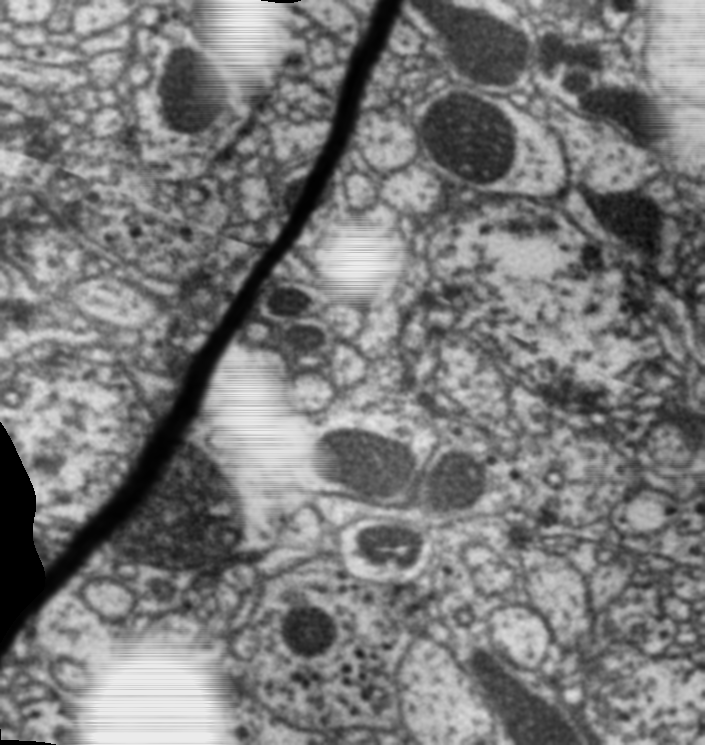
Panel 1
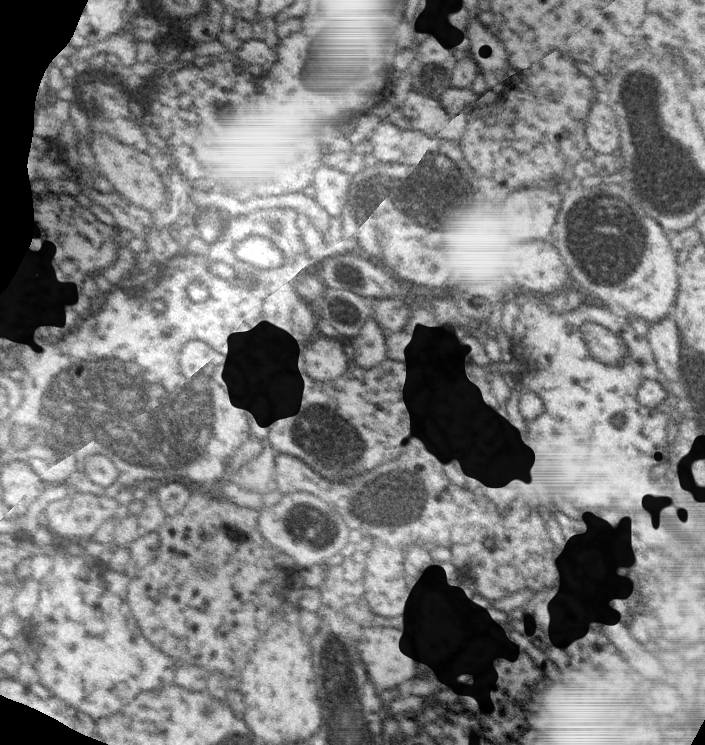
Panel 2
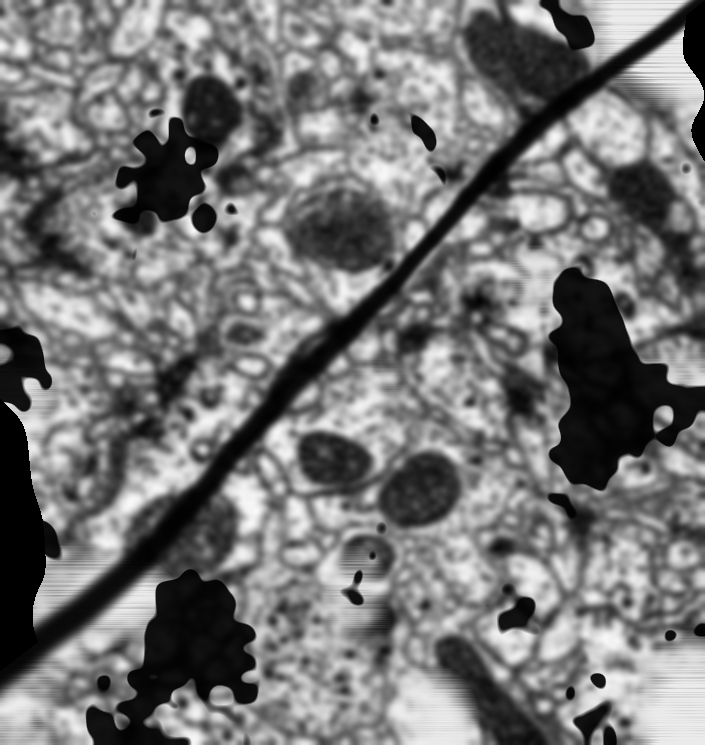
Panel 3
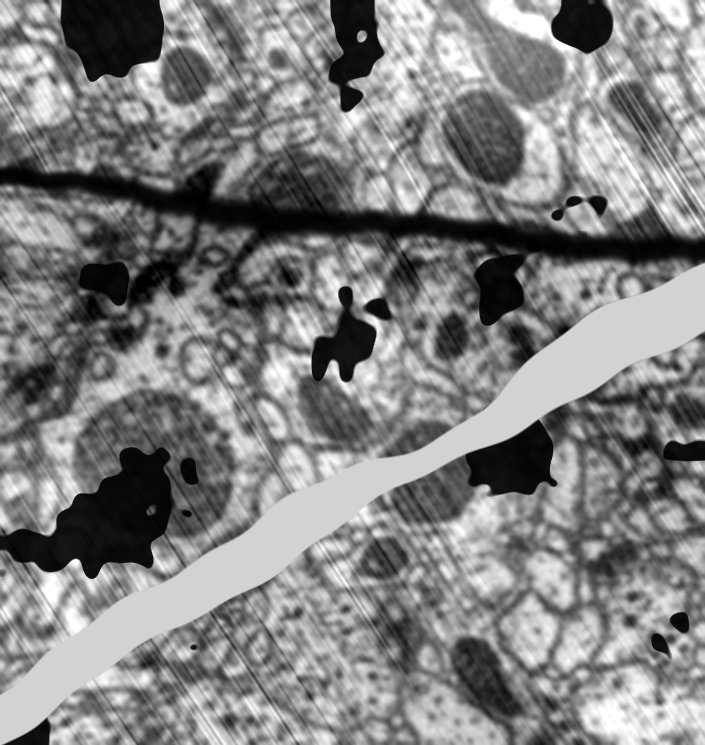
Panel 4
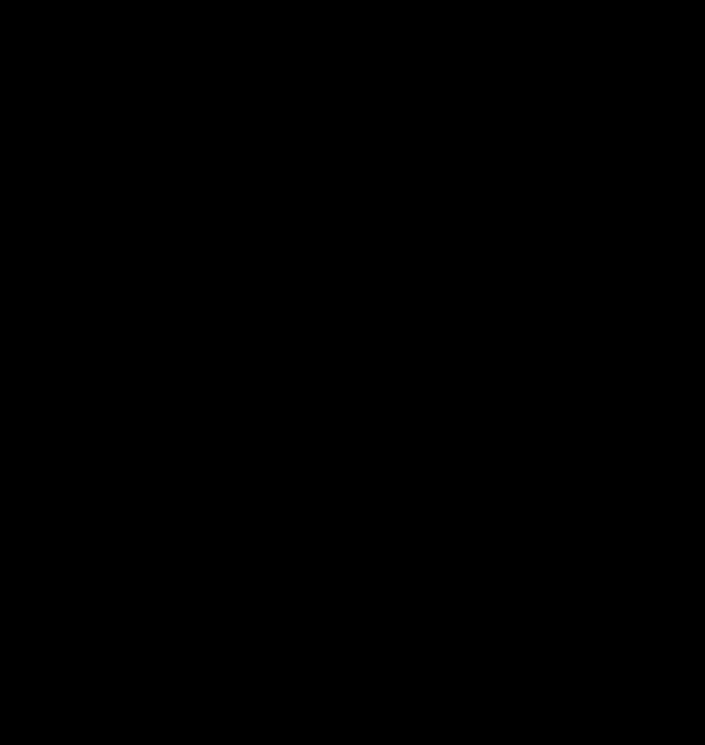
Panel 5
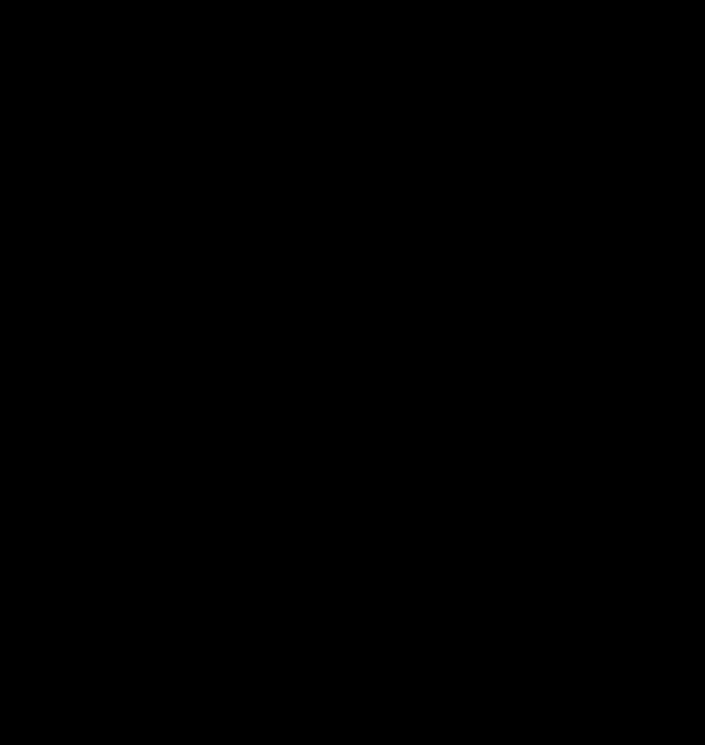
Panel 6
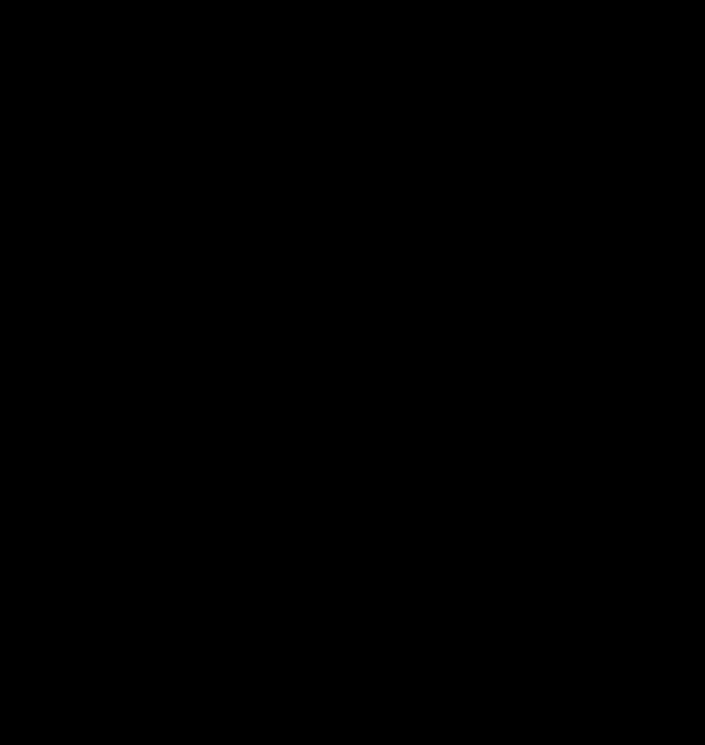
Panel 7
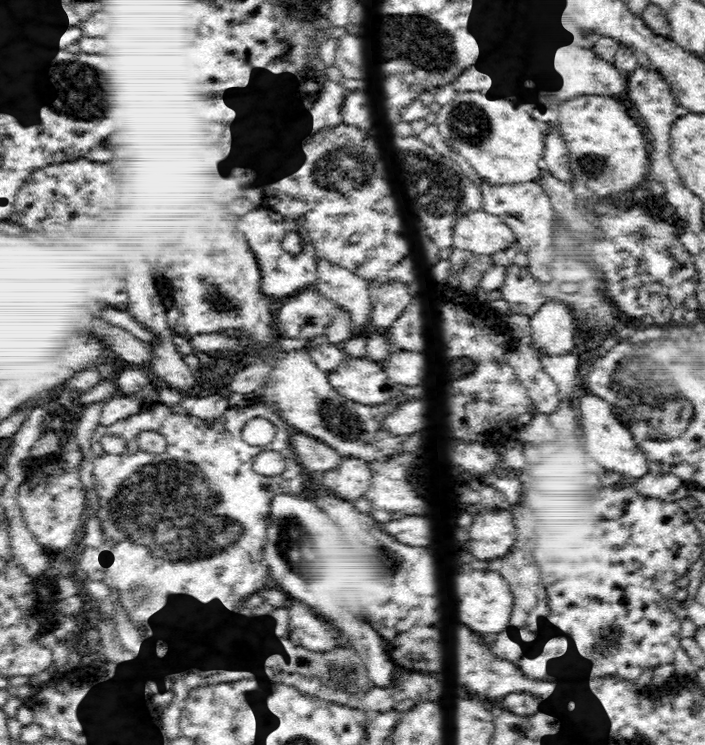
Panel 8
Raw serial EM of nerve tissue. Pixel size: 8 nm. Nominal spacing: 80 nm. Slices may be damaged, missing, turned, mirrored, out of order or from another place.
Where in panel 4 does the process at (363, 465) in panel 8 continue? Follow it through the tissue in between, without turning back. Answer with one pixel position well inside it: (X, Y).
(295, 463)

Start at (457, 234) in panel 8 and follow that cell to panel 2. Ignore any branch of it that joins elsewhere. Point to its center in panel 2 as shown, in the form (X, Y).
(536, 265)

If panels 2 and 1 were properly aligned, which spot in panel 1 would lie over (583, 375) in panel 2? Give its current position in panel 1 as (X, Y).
(520, 270)

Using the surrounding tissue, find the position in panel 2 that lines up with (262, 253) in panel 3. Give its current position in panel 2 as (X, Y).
(314, 193)

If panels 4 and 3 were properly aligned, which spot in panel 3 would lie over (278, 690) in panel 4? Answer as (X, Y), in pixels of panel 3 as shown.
(263, 697)

